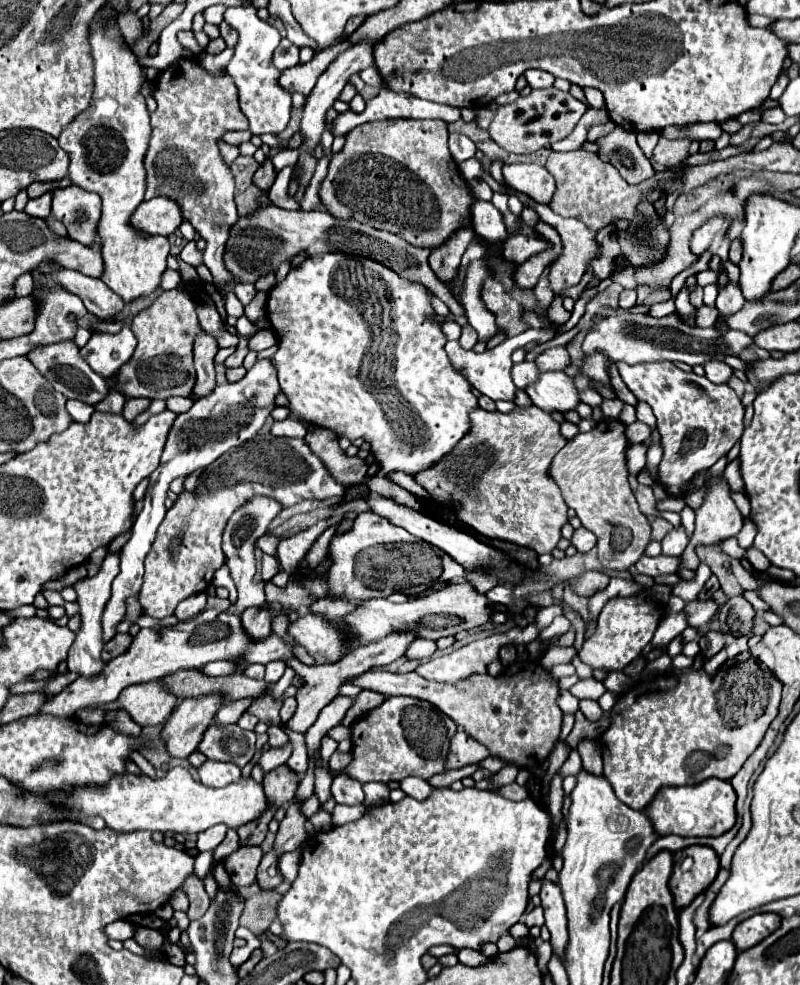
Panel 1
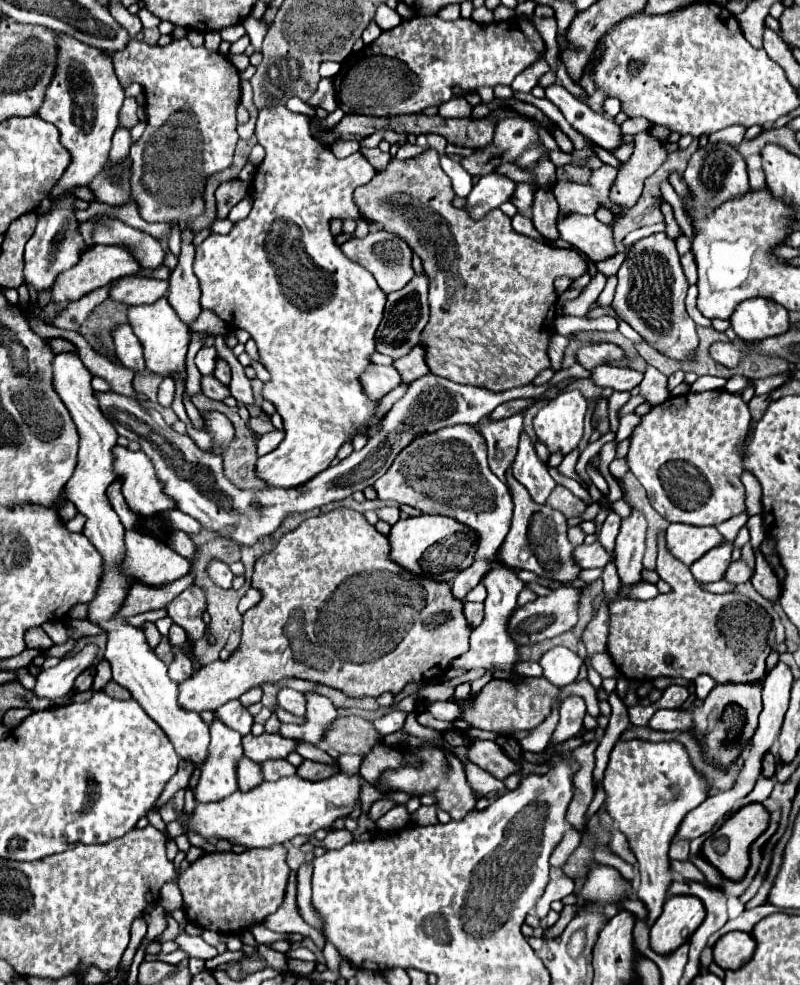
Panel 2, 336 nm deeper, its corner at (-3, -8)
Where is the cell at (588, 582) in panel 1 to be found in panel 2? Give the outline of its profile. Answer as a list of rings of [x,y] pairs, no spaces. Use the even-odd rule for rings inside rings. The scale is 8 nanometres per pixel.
[[[664,536],[658,538],[656,572],[660,579],[670,585],[671,591],[668,594],[658,594],[656,598],[644,602],[632,598],[616,598],[608,602],[608,654],[612,656],[616,668],[628,680],[648,682],[658,676],[680,676],[686,680],[694,680],[702,672],[710,674],[718,684],[754,682],[756,678],[764,678],[766,658],[774,646],[772,618],[764,608],[742,594],[710,594],[702,590],[690,574],[690,568],[682,562],[676,562],[666,552]]]

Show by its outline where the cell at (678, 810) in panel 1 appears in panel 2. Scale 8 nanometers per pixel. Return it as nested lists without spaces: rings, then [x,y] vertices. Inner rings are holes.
[[[746,804],[734,814],[726,816],[716,830],[712,830],[712,838],[704,840],[702,844],[702,854],[704,858],[714,864],[726,878],[730,880],[740,880],[746,874],[746,868],[750,864],[748,860],[748,848],[750,844],[766,830],[768,826],[768,810],[762,804]]]

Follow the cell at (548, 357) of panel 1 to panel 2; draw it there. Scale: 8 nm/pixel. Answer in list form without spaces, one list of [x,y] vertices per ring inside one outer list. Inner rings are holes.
[[[600,364],[592,372],[592,382],[602,388],[614,388],[614,390],[632,390],[634,386],[640,384],[642,372],[636,372],[626,366],[610,366],[610,364]]]

